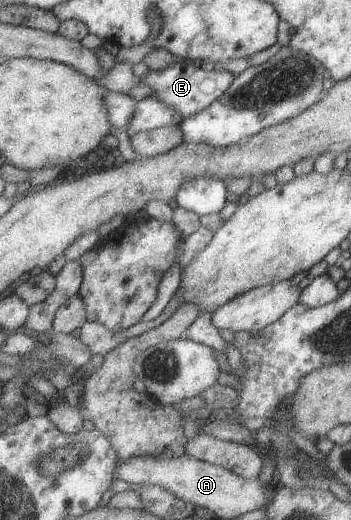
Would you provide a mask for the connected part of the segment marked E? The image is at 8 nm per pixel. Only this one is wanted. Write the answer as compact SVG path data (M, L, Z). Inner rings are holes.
M174 64L161 71L151 71L147 76L140 79L140 84L150 86L153 92L149 97L158 98L162 103L175 109L183 120L186 116L191 116L202 108L208 107L217 97L223 94L233 79L233 74L228 71L205 71L201 67Z

